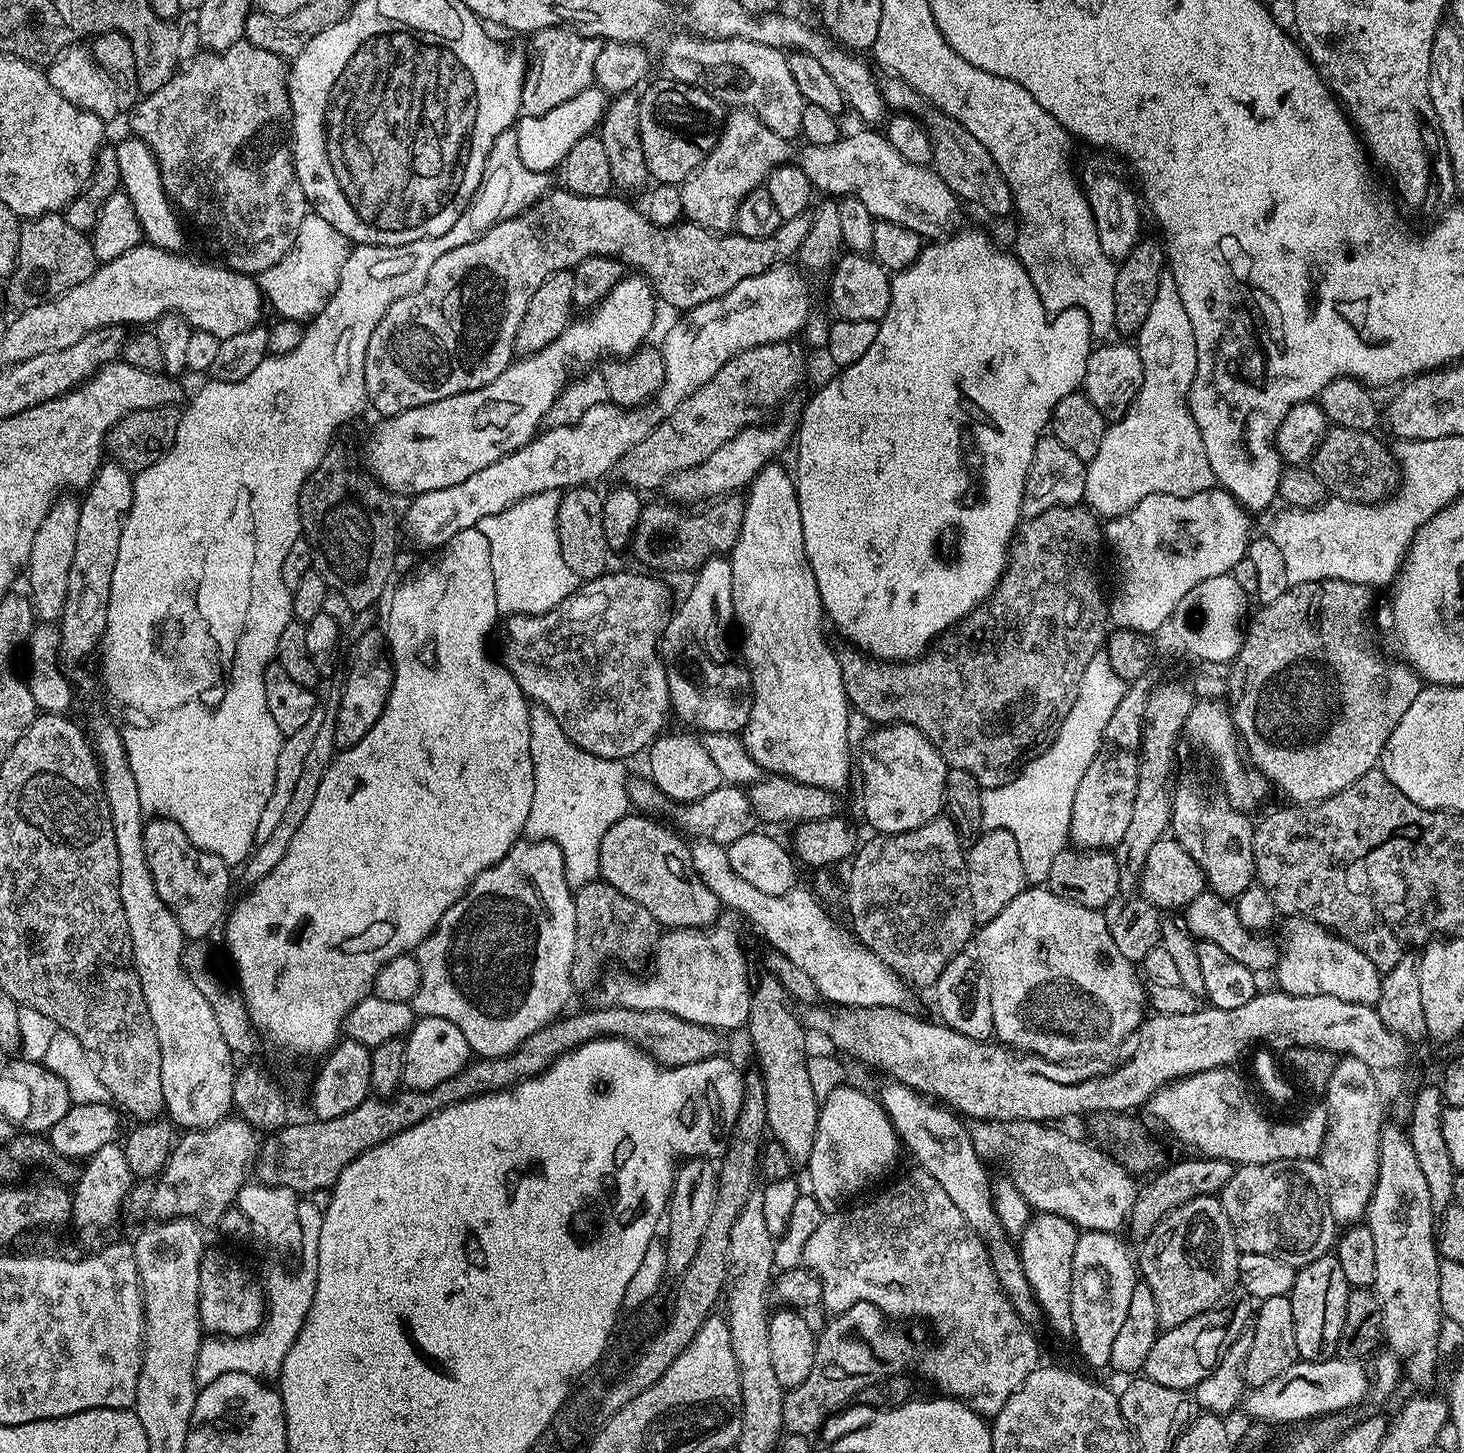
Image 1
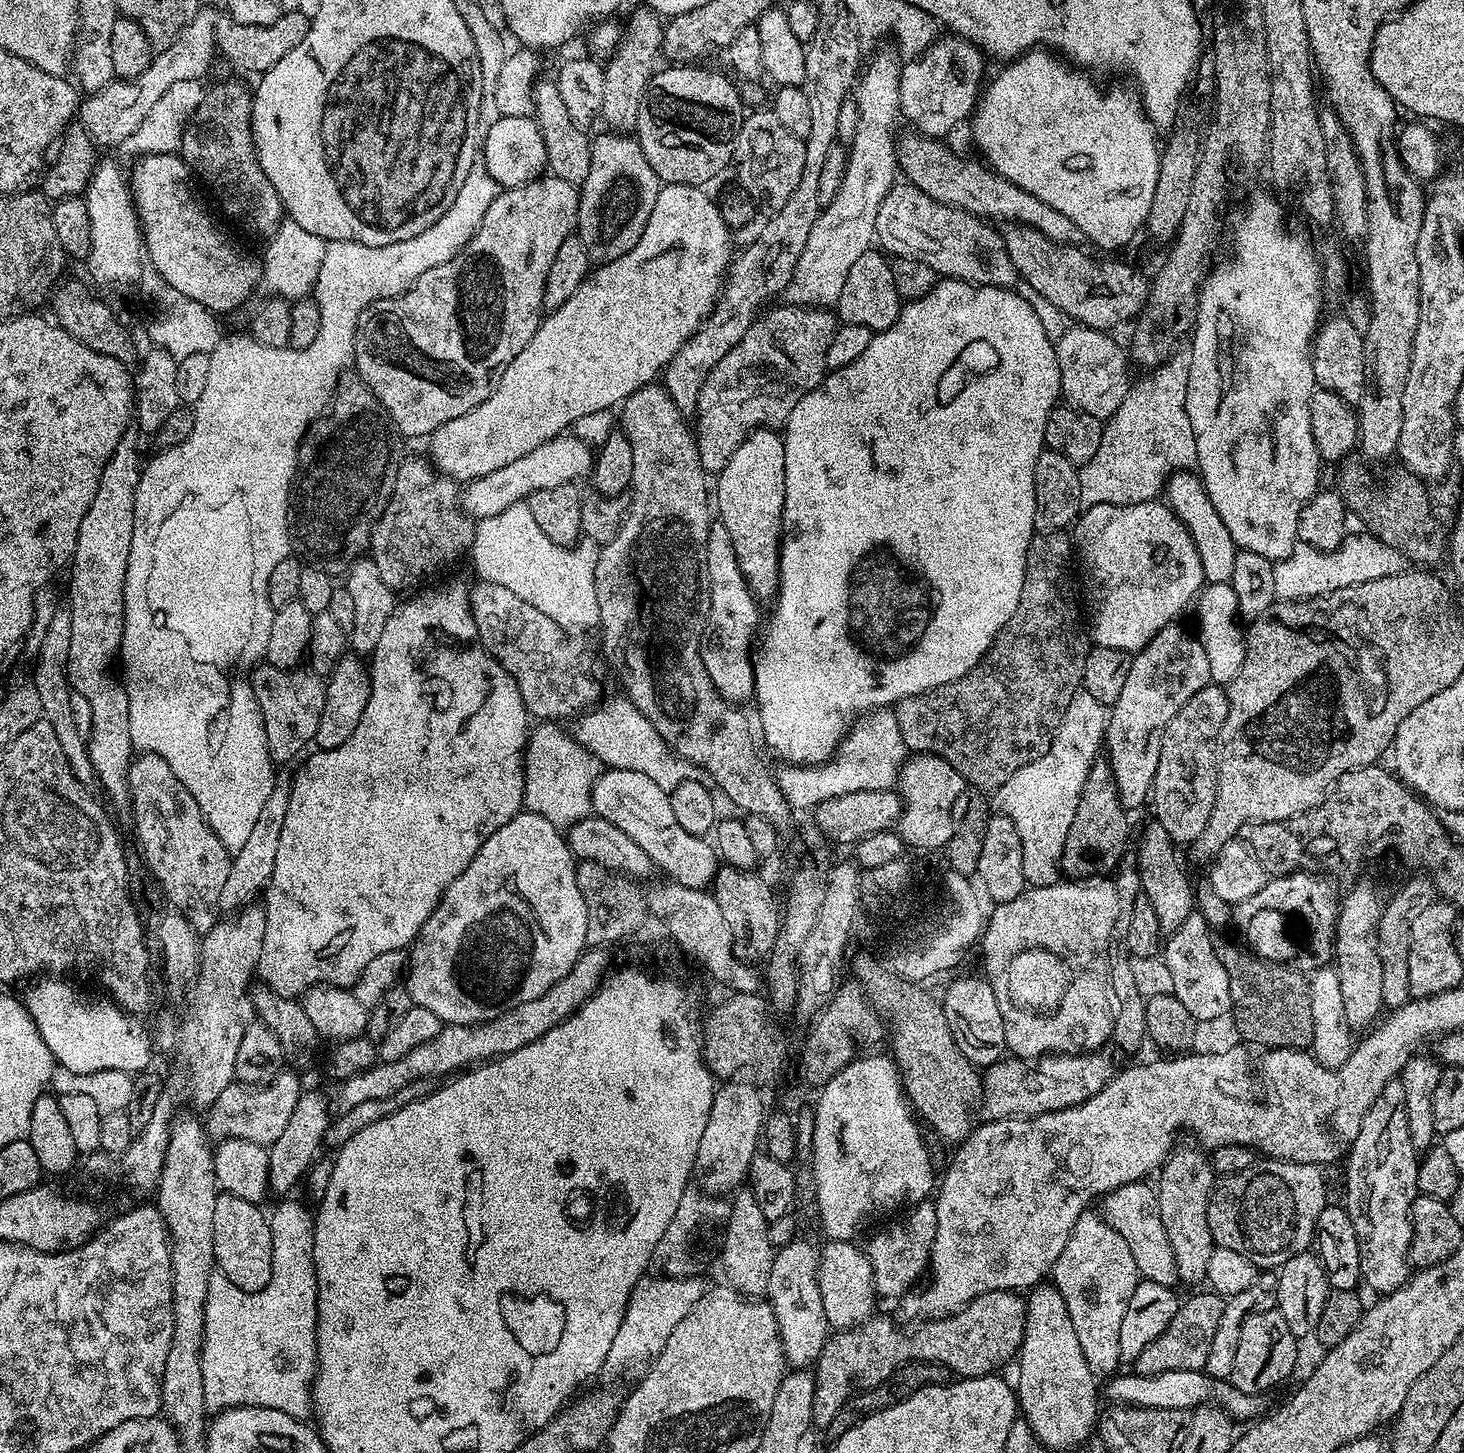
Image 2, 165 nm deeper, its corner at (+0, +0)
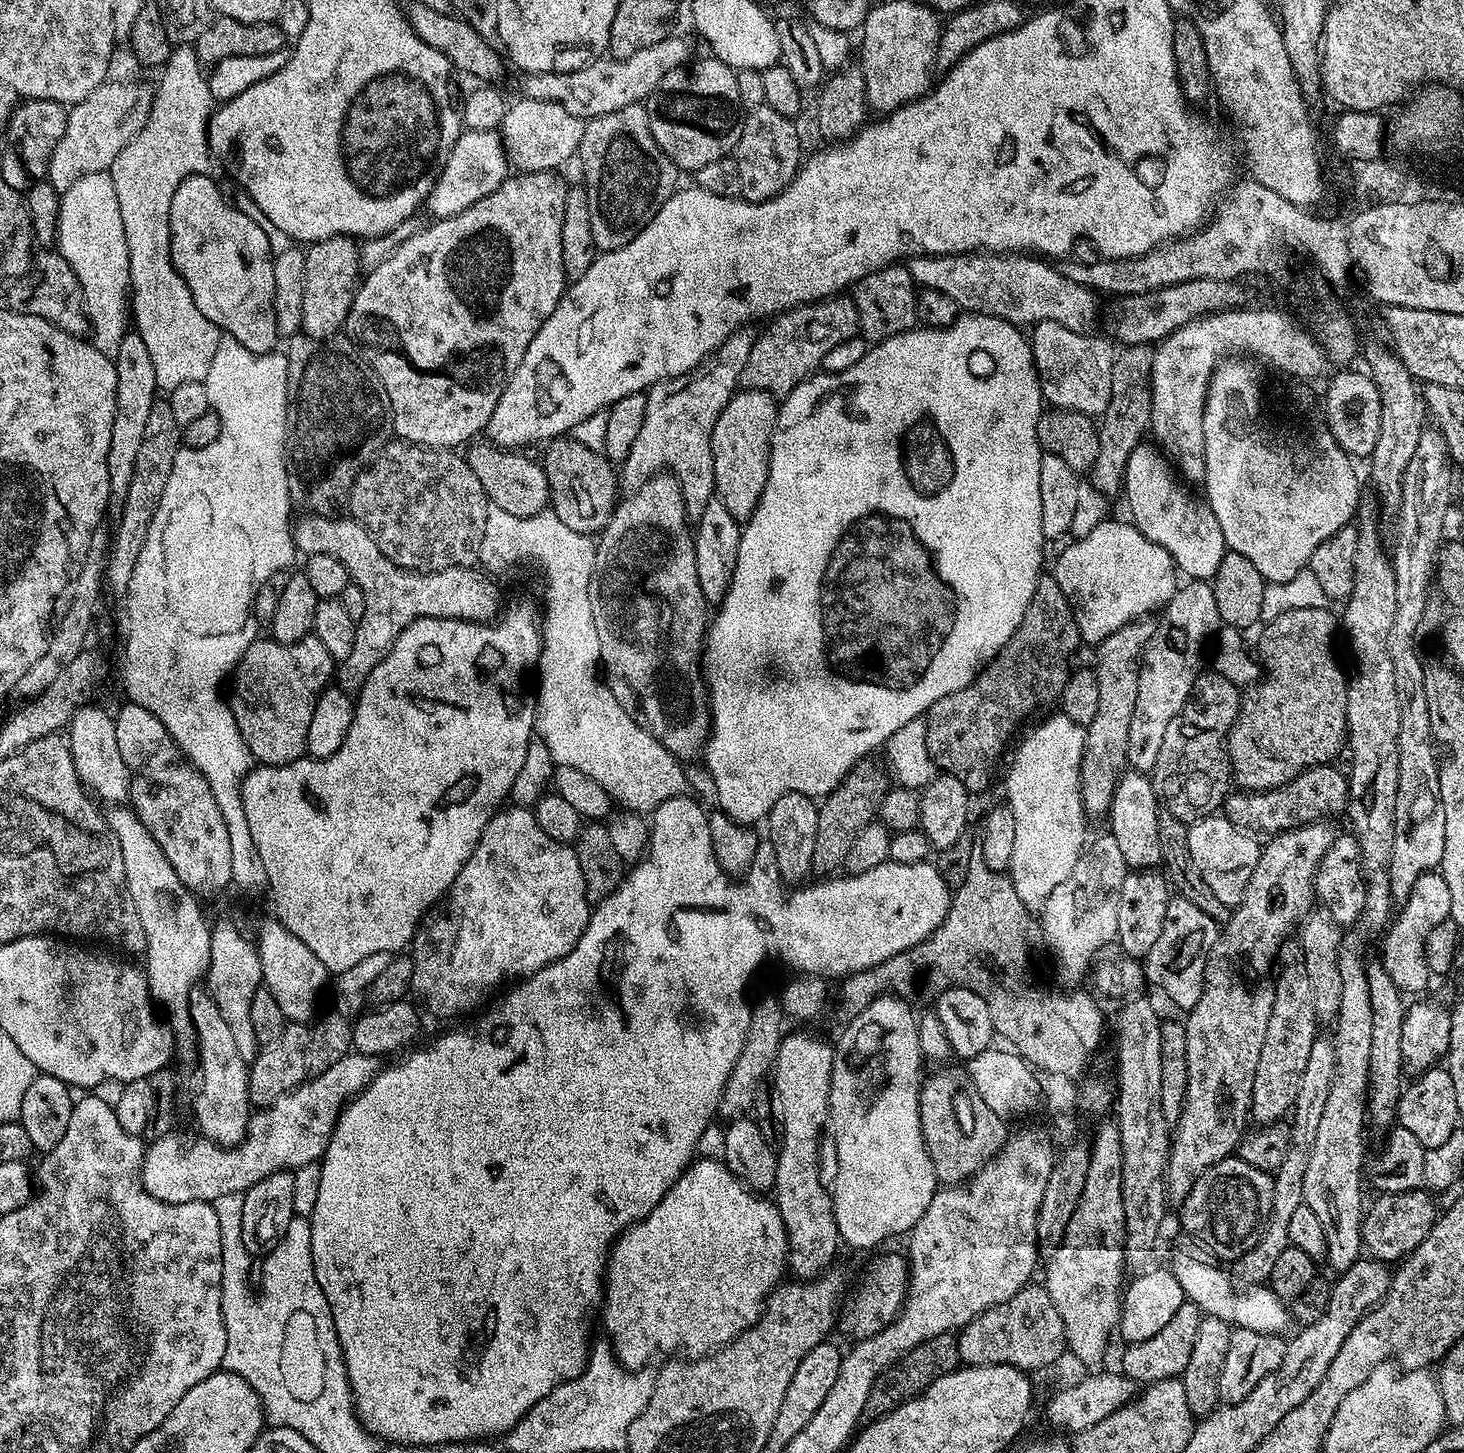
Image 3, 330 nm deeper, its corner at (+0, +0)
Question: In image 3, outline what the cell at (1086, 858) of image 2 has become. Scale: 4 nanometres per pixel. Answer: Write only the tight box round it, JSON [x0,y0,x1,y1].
[1080,618,1157,821]

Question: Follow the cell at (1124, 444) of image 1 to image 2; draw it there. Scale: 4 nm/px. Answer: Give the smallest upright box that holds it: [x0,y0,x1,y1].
[1079,350,1197,508]

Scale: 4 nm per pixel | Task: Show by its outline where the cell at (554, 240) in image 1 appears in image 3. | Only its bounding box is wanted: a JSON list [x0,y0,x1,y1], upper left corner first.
[343,171,569,449]

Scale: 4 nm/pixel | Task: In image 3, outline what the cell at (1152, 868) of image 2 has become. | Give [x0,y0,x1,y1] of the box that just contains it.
[1106,771,1162,870]

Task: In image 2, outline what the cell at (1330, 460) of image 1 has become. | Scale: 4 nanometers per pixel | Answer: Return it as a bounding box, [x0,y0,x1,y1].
[1338,462,1446,566]

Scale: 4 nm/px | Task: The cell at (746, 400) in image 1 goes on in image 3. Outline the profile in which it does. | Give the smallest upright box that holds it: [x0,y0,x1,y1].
[740,298,860,398]

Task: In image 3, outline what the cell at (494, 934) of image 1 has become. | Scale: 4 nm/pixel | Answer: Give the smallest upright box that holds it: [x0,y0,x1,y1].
[410,807,590,1016]

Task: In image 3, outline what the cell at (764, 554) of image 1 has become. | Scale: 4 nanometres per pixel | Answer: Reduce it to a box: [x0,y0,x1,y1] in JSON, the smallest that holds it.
[712,388,777,522]

